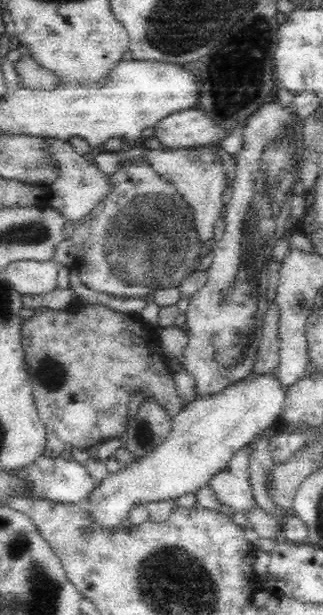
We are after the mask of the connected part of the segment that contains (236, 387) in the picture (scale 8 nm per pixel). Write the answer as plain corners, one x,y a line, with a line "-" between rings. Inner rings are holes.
274,364
271,368
254,368
253,365
242,377
228,381
228,385
206,393
197,391
183,412
171,421
168,440
139,463
106,476
85,500
86,508
90,508
100,522
114,527
126,517
126,508
134,500
176,499
194,493
212,474
224,469
236,453
244,450
256,433
273,426
286,387
278,364

